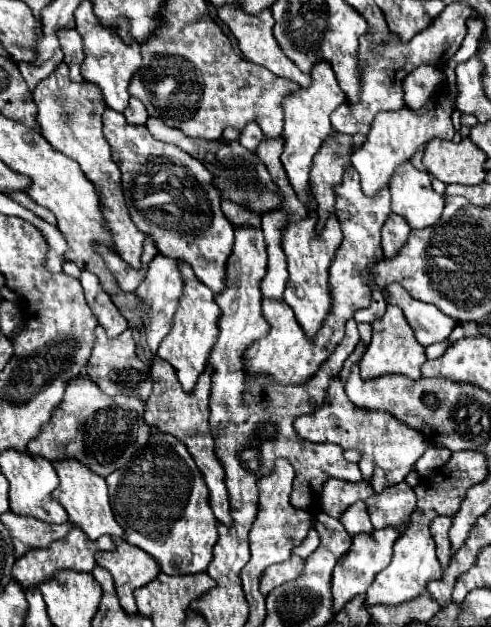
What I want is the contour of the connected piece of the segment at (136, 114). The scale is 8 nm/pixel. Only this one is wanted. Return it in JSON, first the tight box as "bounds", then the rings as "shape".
{"bounds":[125,98,147,126],"shape":[[[131,98],[129,100],[129,106],[125,108],[125,118],[131,122],[131,124],[139,124],[139,126],[143,126],[145,122],[147,122],[147,110],[145,110],[145,106],[141,104],[141,100],[137,100],[137,98]]]}

